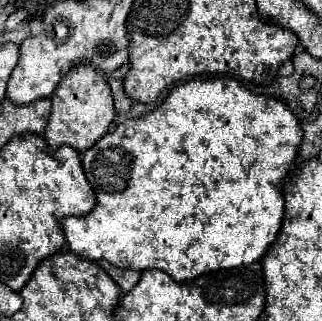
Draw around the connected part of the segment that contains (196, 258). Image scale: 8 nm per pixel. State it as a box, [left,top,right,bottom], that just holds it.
[61,77,303,283]

